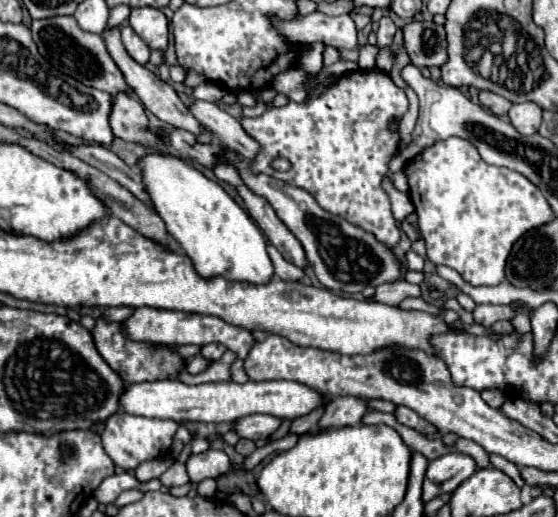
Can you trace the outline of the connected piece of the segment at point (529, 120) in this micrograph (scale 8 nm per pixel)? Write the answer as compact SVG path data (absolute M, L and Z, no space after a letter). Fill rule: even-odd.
M526 101L526 103L518 103L518 105L512 105L510 113L510 123L524 135L532 135L538 131L540 123L542 123L542 109L532 103L532 101Z

